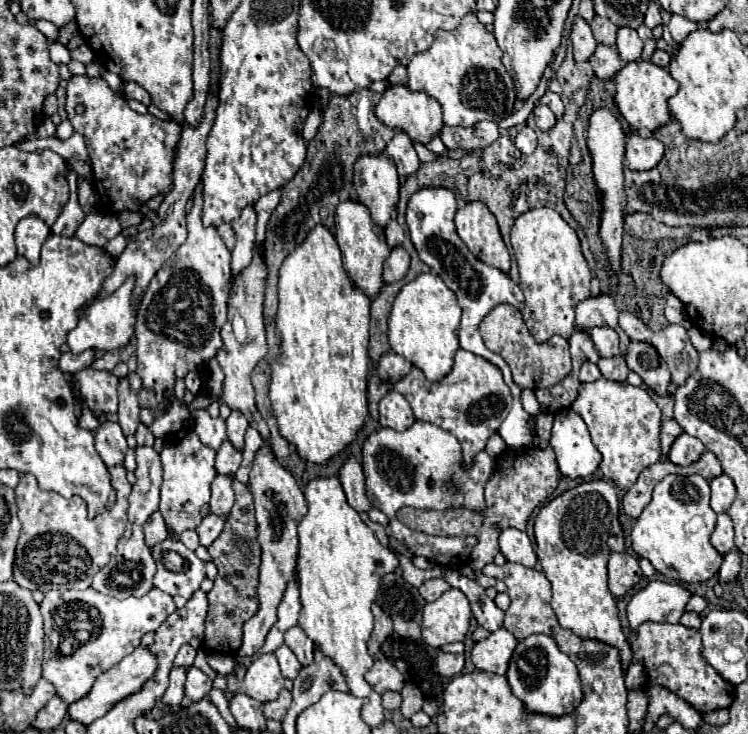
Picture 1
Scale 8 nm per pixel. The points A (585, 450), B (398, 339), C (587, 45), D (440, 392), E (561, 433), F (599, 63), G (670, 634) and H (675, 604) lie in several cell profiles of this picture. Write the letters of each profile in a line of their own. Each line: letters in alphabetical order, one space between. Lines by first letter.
A E
B
C
D
F
G
H

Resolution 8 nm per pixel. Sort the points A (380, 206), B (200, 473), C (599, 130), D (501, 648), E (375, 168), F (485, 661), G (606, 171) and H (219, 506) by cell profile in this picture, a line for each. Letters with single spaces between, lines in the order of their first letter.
A E
B
C G
D F
H

